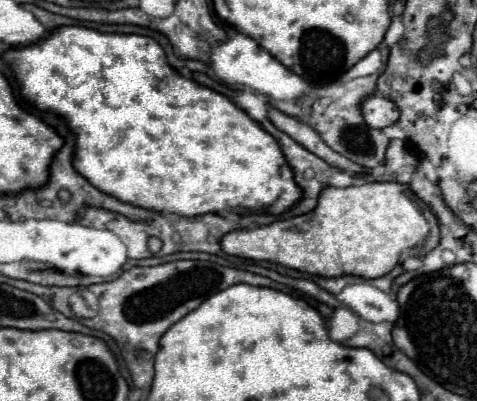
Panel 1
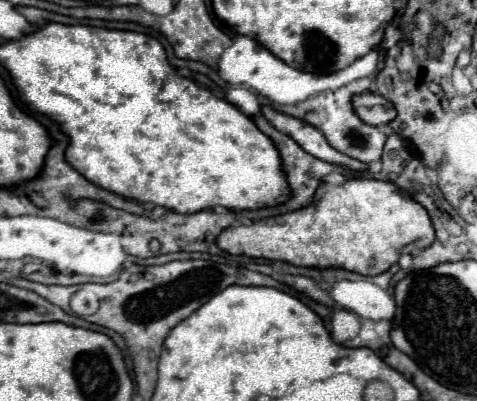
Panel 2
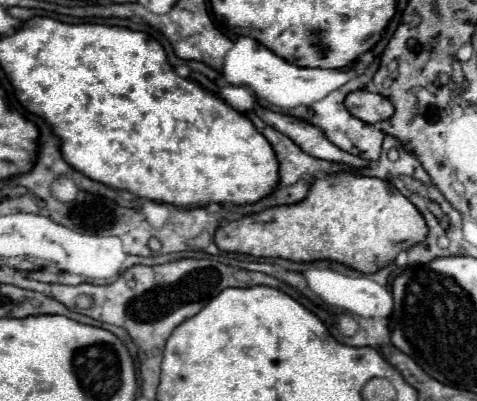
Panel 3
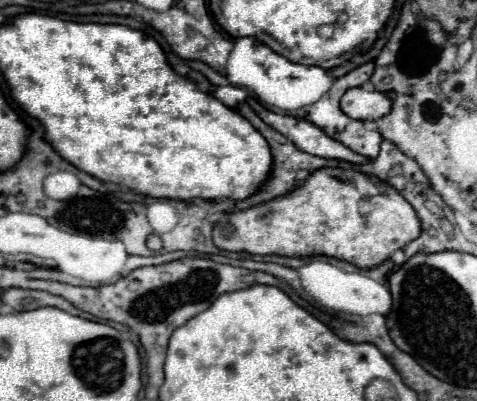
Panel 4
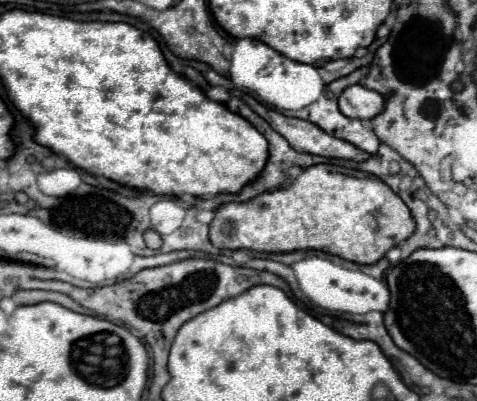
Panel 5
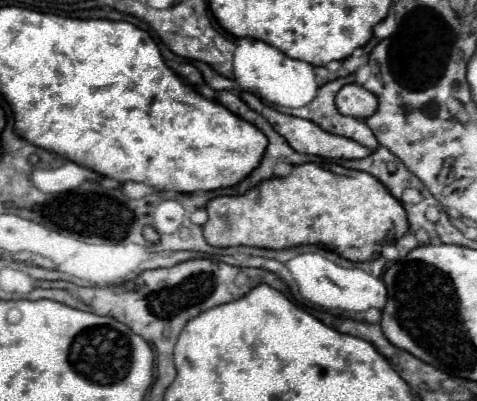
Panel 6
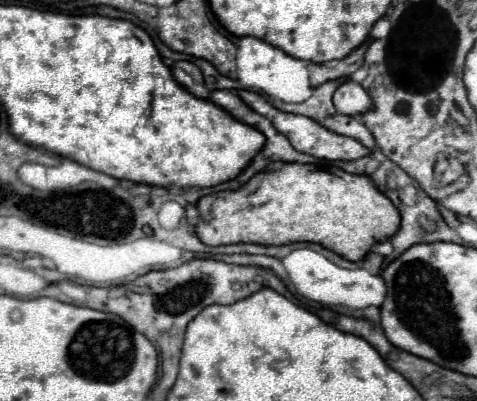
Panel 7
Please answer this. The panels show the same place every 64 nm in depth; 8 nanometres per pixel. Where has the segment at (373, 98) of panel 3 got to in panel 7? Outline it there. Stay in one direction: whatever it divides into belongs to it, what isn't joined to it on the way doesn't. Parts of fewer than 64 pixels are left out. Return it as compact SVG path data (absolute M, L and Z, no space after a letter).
M352 80L342 82L336 88L332 100L334 100L336 110L340 114L348 114L348 116L360 116L372 108L372 100L370 100L368 92Z

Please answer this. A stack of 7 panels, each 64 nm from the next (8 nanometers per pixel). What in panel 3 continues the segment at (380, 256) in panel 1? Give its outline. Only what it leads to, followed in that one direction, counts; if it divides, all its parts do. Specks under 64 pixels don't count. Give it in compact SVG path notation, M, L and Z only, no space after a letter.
M328 174L316 178L310 184L306 198L296 204L272 206L262 212L244 216L240 220L220 224L214 234L214 242L224 252L240 252L258 258L286 258L294 262L334 260L364 274L374 274L386 264L390 264L400 250L408 250L414 244L420 244L426 238L426 234L428 228L418 208L386 180L368 176L344 176L344 180L330 180Z

